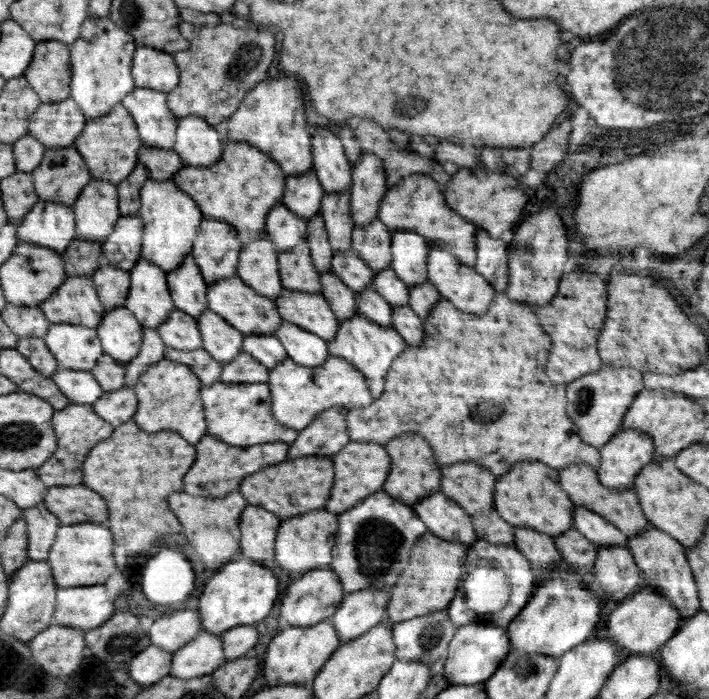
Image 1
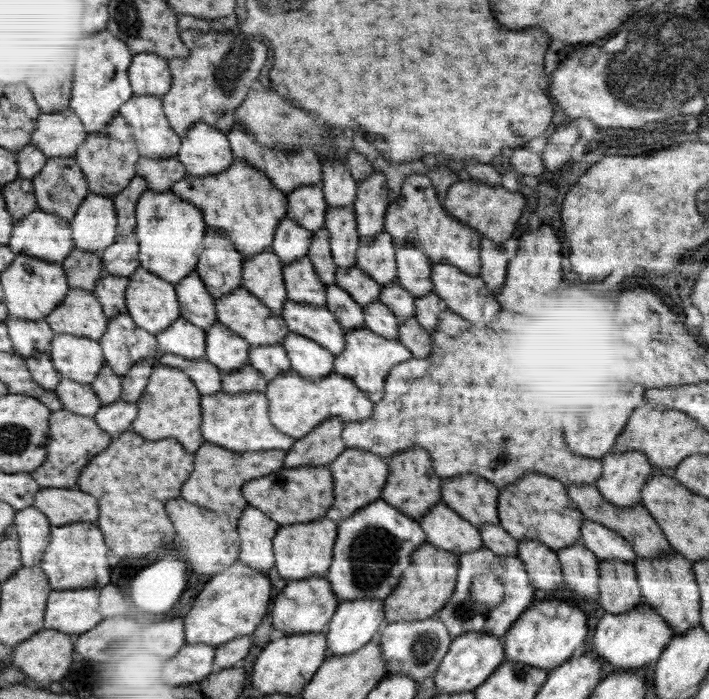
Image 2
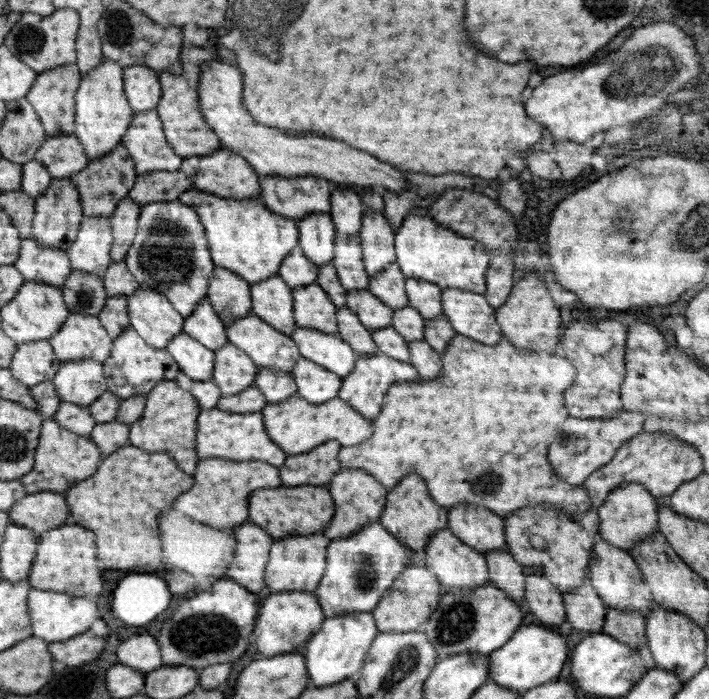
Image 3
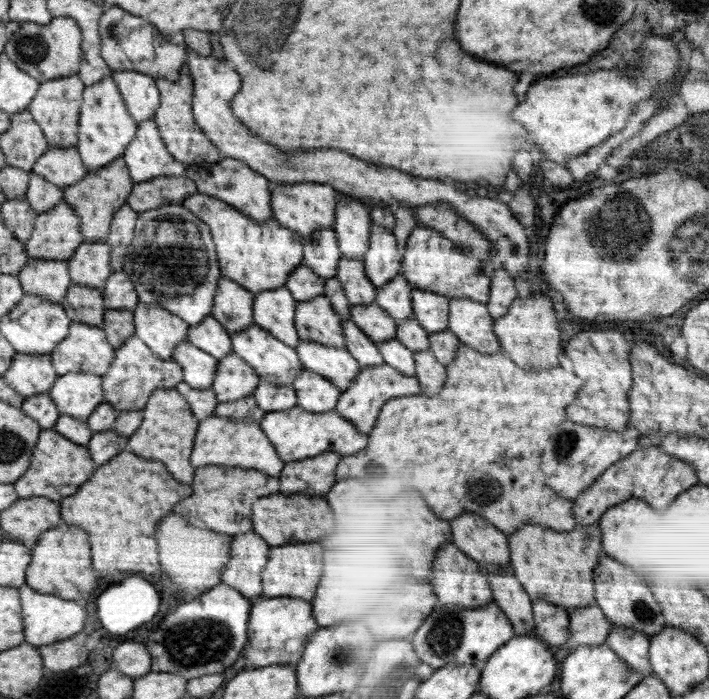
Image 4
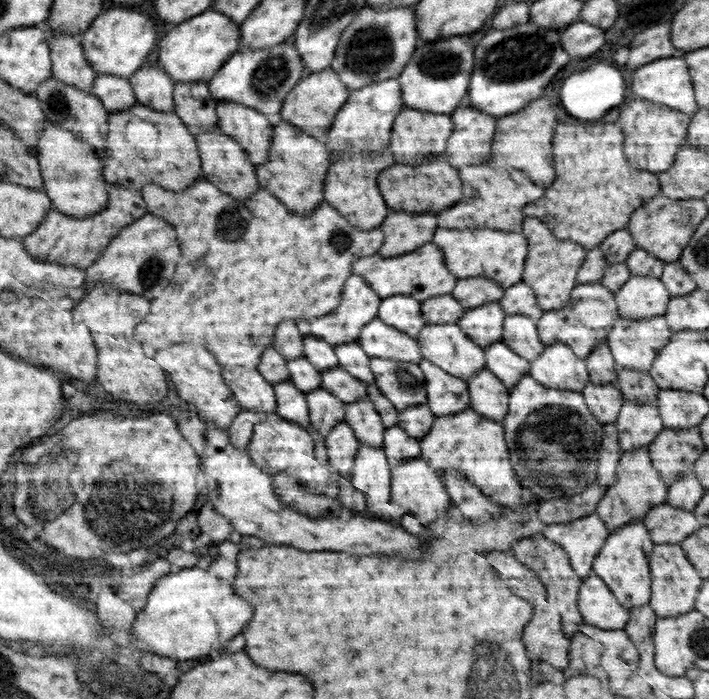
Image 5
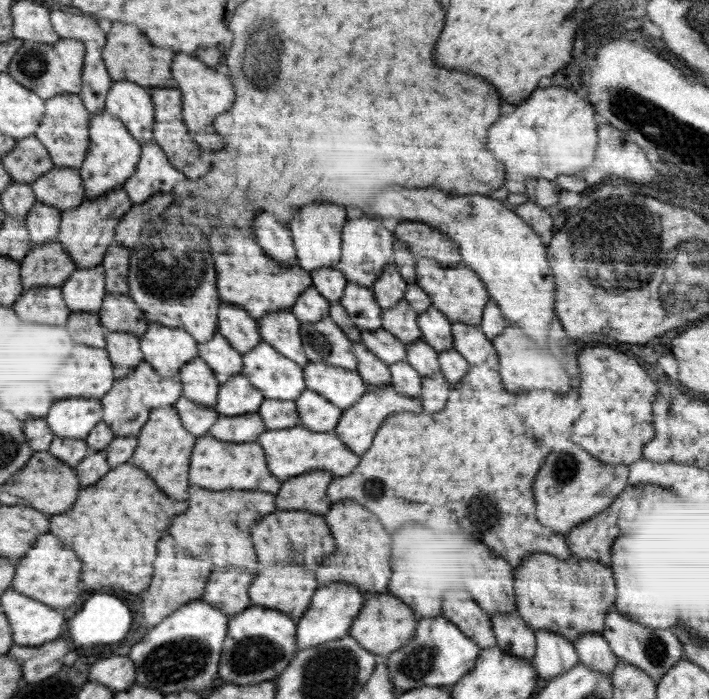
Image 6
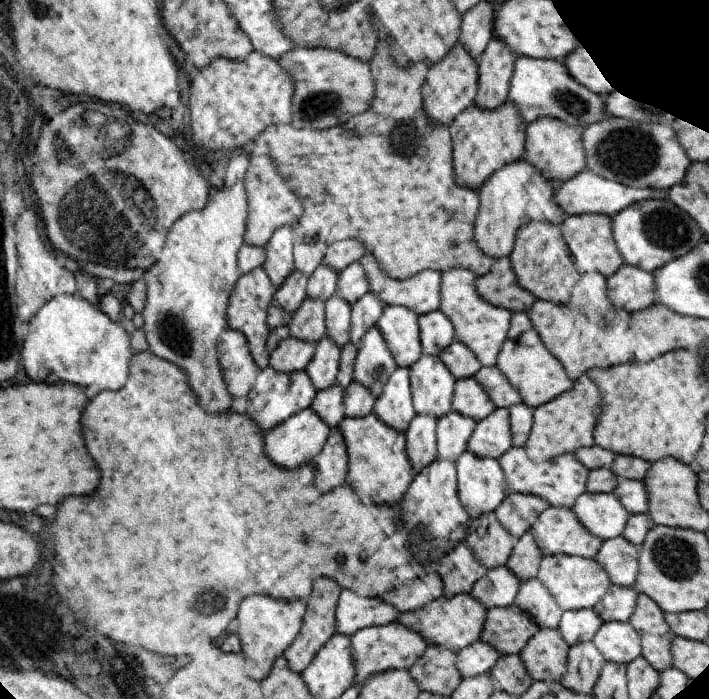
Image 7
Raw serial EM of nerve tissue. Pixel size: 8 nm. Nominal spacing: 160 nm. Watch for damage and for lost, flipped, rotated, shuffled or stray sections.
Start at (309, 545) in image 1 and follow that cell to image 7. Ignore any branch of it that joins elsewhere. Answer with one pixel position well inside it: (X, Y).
(588, 236)

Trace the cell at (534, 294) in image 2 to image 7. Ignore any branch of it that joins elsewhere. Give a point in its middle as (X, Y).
(269, 209)

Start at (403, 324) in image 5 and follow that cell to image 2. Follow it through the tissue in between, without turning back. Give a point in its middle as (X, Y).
(308, 358)

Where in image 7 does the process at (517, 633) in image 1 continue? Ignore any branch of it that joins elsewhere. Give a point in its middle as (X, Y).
(529, 25)

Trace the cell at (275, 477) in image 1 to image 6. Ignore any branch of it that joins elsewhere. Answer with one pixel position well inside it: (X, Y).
(286, 538)

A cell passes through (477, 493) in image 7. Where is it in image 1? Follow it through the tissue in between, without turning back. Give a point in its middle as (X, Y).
(150, 297)

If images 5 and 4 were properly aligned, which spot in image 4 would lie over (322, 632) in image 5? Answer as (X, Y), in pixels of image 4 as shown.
(429, 100)

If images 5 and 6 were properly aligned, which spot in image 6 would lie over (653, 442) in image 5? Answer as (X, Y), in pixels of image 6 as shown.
(73, 261)

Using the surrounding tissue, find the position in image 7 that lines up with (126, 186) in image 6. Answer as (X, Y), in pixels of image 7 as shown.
(381, 629)

